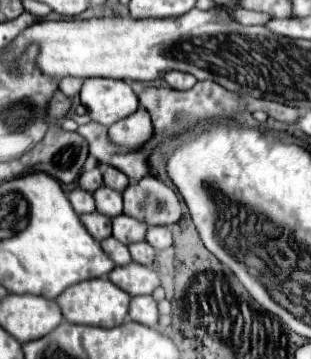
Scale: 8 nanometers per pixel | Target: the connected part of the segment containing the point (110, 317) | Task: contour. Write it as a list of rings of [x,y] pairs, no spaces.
[[[98,277],[90,281],[80,281],[72,287],[68,287],[56,301],[64,313],[66,321],[72,323],[84,323],[84,325],[94,325],[94,327],[116,327],[126,321],[128,317],[128,305],[130,305],[130,295],[124,293],[120,287],[116,287],[108,277]]]

